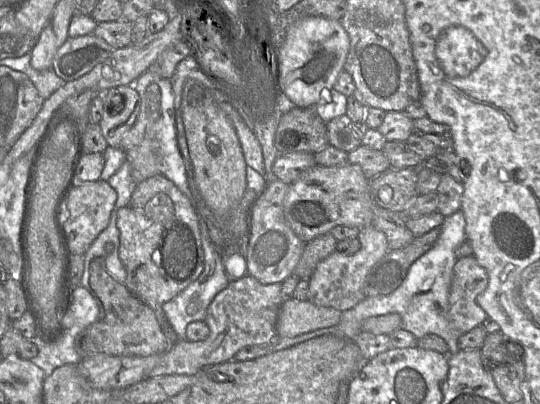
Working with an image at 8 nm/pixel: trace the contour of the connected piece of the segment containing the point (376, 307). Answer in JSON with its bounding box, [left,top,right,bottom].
[271,211,467,352]

